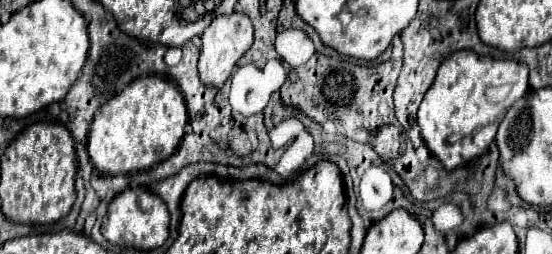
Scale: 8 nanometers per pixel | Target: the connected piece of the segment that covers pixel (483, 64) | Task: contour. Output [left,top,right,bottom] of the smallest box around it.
[417,50,529,170]

